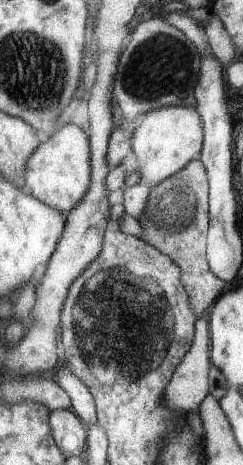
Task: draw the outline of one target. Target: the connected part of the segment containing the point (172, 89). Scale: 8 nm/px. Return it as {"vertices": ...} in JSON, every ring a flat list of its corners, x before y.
{"vertices":[[153,16,139,22,122,47,112,82,112,96,124,120,132,122,137,114,168,106,190,106,195,109,200,58,197,47,180,30,161,18]]}

